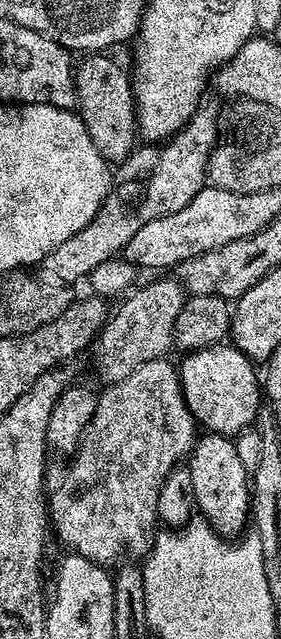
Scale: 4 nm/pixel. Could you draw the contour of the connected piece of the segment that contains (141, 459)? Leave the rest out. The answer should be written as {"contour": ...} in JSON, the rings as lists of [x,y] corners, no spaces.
{"contour":[[[169,359],[143,363],[143,367],[131,371],[127,379],[114,381],[106,389],[109,390],[97,398],[95,415],[91,415],[91,423],[85,425],[81,445],[68,462],[69,470],[61,486],[48,494],[47,517],[72,552],[91,559],[97,565],[109,567],[120,562],[124,553],[129,556],[126,558],[141,559],[152,549],[159,525],[159,489],[170,471],[178,468],[193,452],[199,426],[181,394],[178,370]]]}

